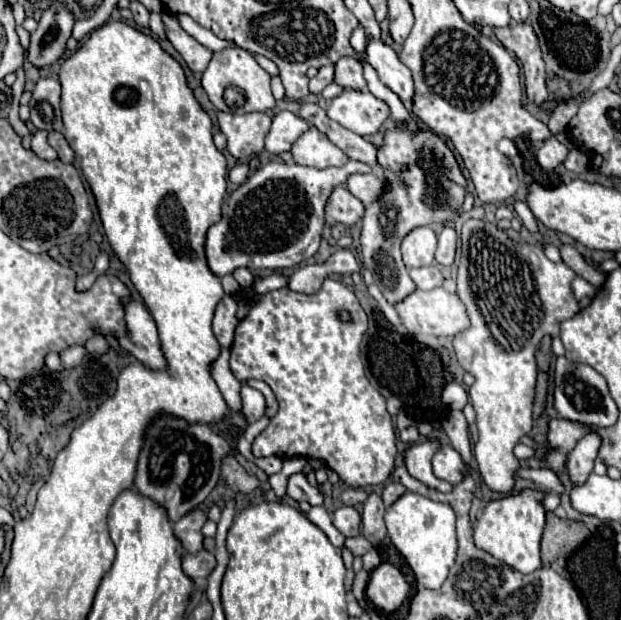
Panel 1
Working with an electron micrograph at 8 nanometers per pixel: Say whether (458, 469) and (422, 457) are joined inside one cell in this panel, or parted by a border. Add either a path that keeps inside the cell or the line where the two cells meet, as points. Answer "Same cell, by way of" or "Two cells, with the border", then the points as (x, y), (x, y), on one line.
Two cells, with the border (443, 443), (441, 448), (434, 454), (432, 460), (433, 471), (440, 480), (445, 480), (453, 485)

